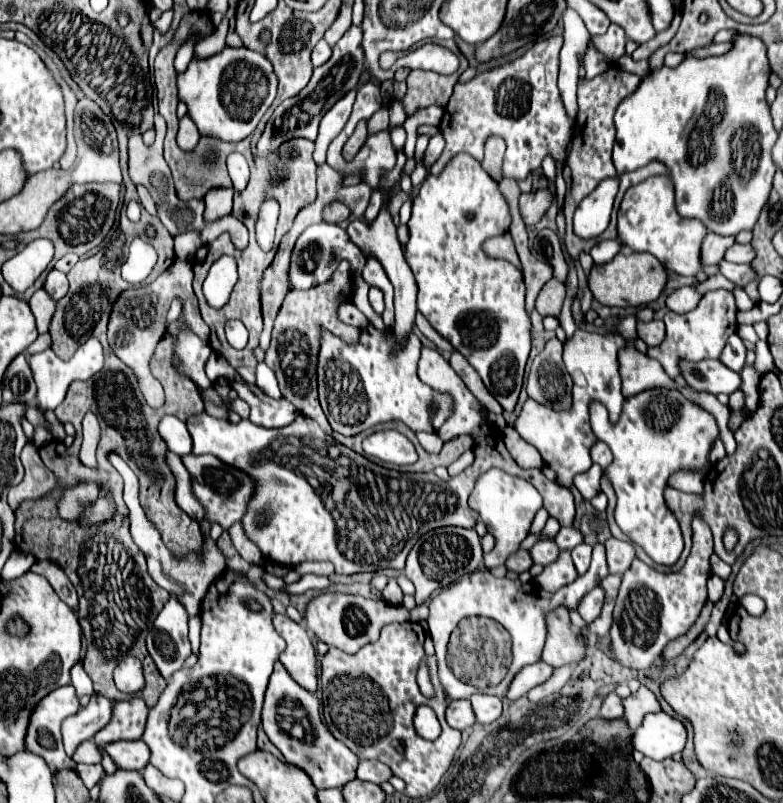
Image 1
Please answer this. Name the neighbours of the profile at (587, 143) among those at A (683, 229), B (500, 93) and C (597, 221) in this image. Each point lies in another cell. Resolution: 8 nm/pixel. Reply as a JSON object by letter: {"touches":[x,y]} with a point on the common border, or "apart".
{"A":{"touches":[624,195]},"B":{"touches":[572,139]},"C":{"touches":[580,202]}}

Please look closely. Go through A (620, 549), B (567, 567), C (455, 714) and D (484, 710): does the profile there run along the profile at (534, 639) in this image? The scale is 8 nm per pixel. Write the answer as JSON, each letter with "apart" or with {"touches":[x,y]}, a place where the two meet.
{"A":{"touches":[606,558]},"B":{"touches":[557,590]},"C":{"touches":[459,698]},"D":{"touches":[486,693]}}

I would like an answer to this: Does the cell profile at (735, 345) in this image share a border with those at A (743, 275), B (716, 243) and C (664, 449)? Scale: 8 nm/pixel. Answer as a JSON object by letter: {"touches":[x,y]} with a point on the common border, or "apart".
{"A":"apart","B":"apart","C":"apart"}

